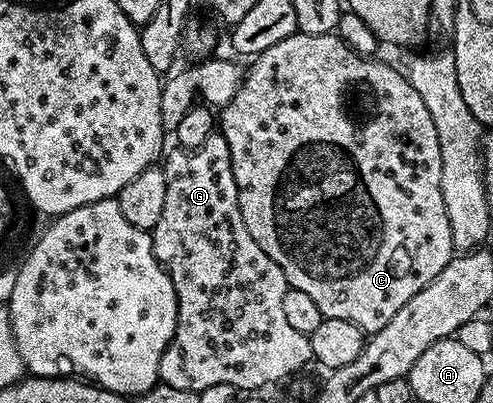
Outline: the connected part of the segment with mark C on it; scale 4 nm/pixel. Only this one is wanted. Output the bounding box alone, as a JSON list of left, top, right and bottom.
[217,31,456,335]

